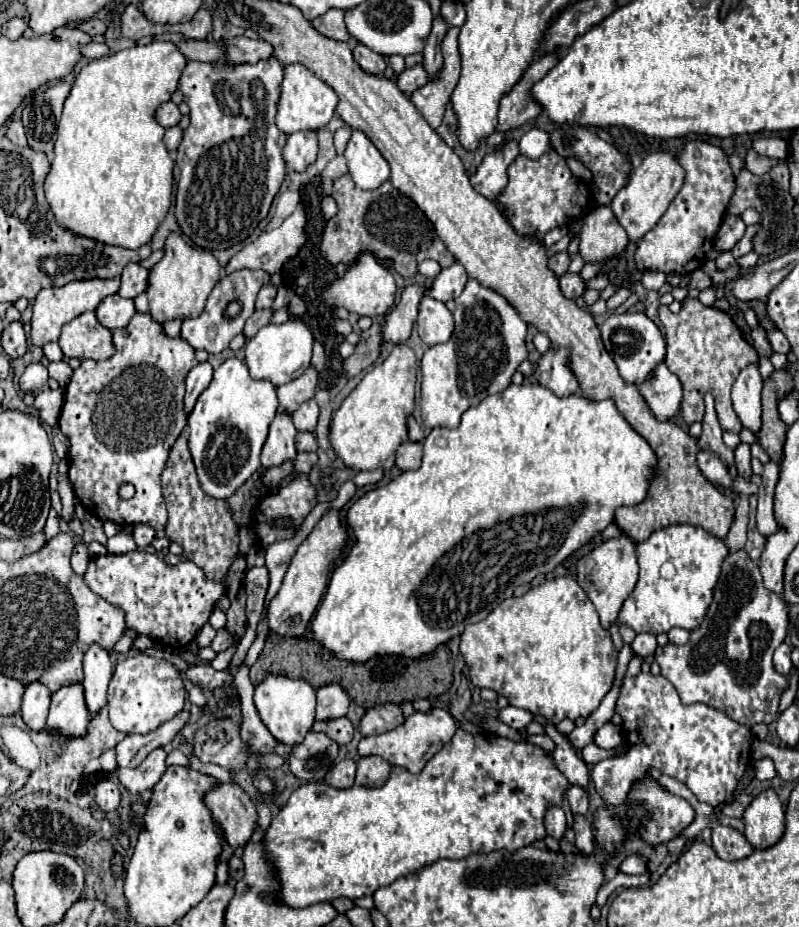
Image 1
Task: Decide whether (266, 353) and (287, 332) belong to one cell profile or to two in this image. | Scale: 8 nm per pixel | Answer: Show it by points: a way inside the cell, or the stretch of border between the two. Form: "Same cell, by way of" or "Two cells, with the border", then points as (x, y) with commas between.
Same cell, by way of (274, 340)

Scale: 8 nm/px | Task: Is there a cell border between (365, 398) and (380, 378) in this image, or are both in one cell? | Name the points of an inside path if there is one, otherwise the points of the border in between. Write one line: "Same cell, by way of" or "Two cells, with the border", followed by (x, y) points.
Same cell, by way of (374, 387)

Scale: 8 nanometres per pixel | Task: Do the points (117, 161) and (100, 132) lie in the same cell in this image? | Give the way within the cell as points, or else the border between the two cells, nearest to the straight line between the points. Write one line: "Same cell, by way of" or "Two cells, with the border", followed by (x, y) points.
Same cell, by way of (105, 148)

